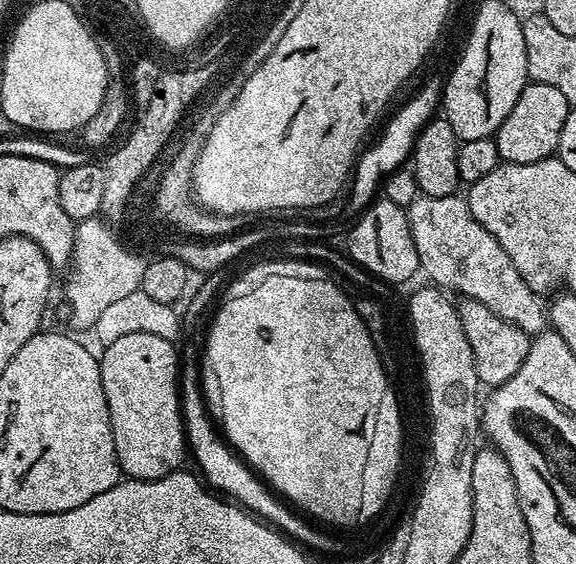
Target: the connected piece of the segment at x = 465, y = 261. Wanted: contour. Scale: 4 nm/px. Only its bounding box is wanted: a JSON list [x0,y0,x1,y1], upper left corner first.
[406,194,548,336]

